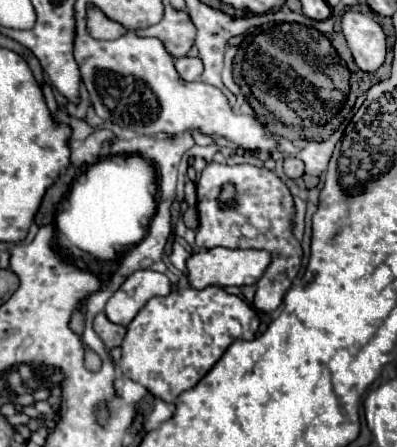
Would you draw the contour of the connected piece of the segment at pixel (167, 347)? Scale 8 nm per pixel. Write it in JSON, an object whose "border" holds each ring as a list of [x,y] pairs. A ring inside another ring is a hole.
{"border":[[[209,285],[201,291],[191,287],[177,289],[177,291],[171,291],[167,297],[149,299],[147,305],[127,325],[127,335],[121,343],[123,355],[117,365],[125,377],[141,383],[155,397],[167,403],[175,403],[183,391],[191,389],[219,361],[219,357],[235,339],[253,339],[255,333],[259,331],[259,325],[261,325],[261,319],[257,311],[247,301],[227,293],[219,285]]]}

